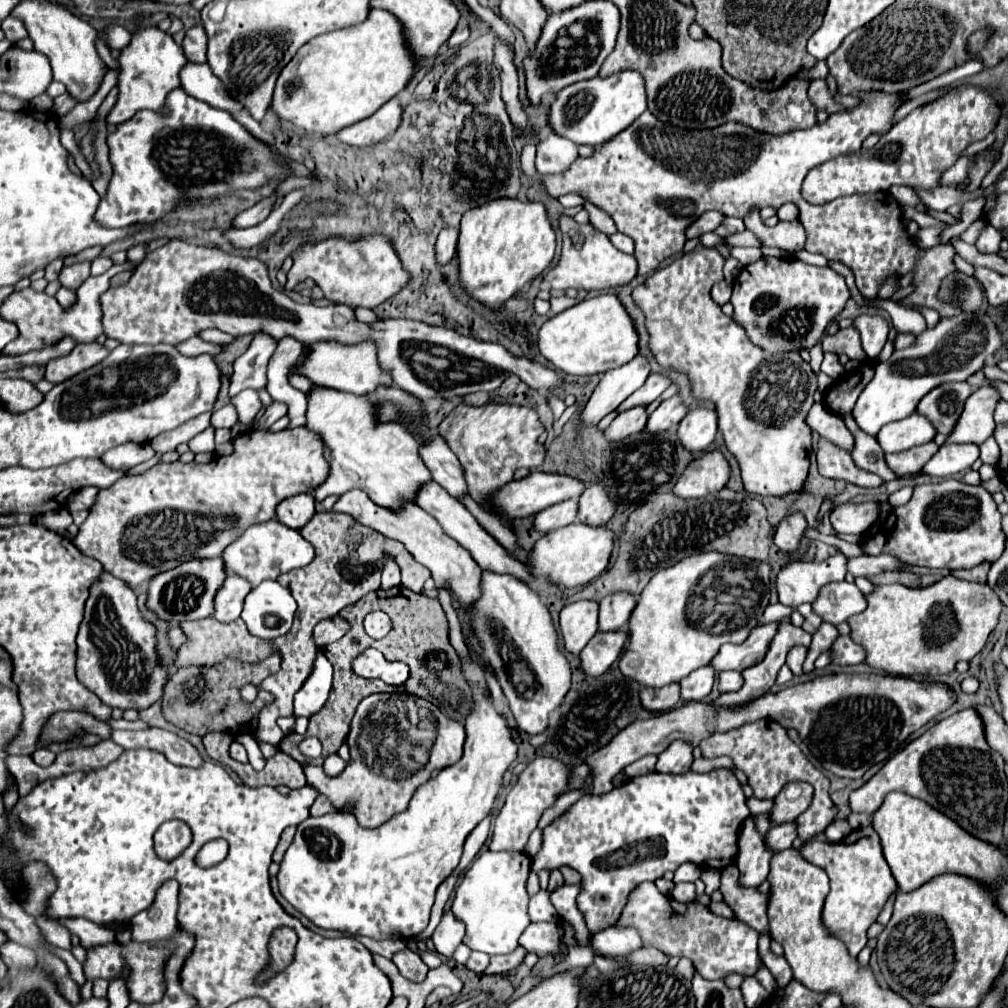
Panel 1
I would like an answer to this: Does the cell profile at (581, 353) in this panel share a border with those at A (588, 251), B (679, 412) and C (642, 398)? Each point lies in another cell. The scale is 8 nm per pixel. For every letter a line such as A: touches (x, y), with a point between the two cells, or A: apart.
A: touches (601, 291)
B: apart
C: apart

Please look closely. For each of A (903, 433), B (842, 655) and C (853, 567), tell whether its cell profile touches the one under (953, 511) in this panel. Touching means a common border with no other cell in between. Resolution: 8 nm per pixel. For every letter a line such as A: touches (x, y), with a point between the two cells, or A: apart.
A: apart
B: apart
C: touches (884, 553)

